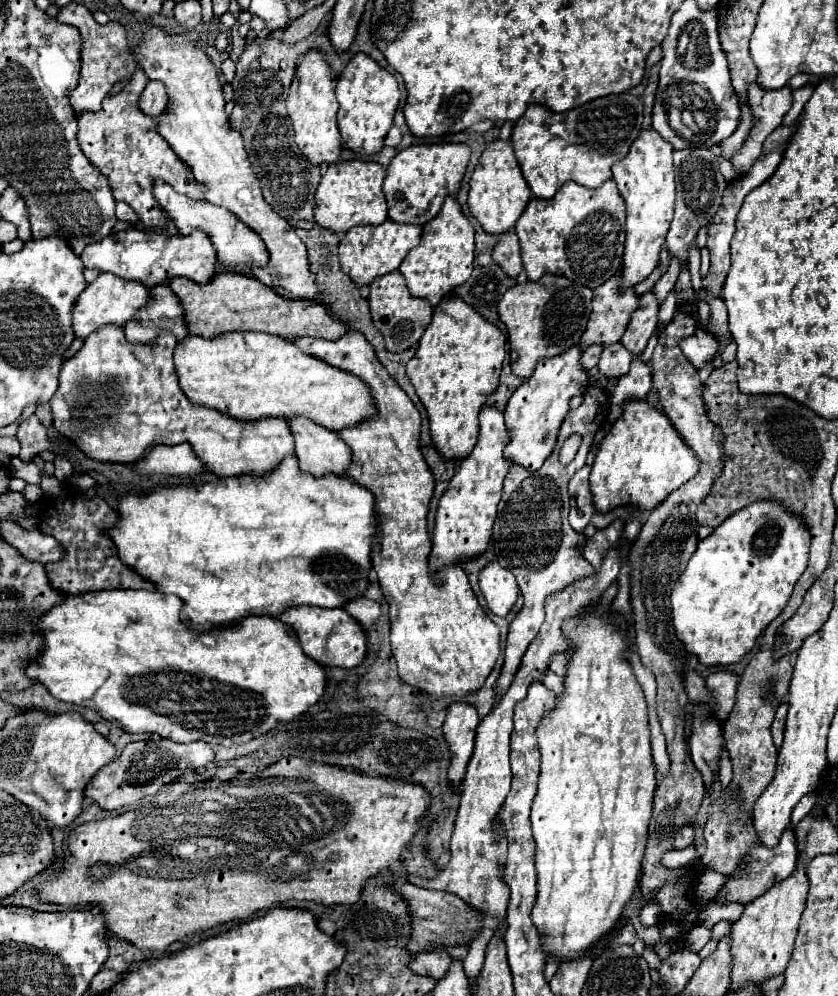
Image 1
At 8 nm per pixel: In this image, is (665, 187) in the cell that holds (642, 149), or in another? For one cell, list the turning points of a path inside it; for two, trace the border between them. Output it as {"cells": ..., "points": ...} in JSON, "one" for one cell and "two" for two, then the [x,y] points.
{"cells":"one","points":[[649,156],[656,180]]}

